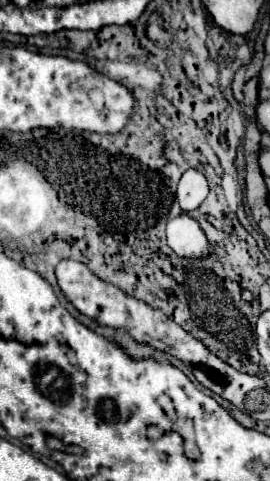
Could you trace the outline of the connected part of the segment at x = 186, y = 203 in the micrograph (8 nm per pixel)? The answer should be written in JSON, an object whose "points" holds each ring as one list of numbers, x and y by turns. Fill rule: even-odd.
{"points":[[188,169,180,183,178,183,178,203,182,207,184,213,190,213,194,209,198,209,202,205,202,201,206,199,208,195,208,183,206,183,206,177,200,173,200,171,194,171,194,169]]}

